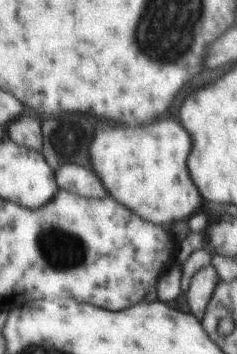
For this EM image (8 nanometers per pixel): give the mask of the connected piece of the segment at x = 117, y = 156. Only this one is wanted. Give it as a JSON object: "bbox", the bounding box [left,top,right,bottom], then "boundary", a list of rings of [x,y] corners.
{"bbox":[90,119,201,225],"boundary":[[[158,119],[142,127],[112,127],[106,121],[96,129],[96,145],[90,145],[90,163],[109,195],[136,215],[156,225],[188,219],[198,211],[201,195],[186,171],[184,159],[190,139],[176,119]]]}

